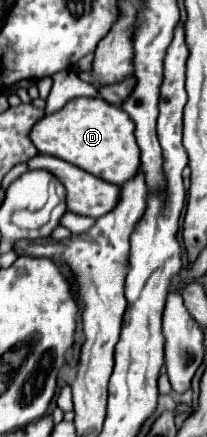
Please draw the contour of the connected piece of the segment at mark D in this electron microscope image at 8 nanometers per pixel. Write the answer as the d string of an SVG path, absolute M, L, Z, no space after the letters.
M80 97L68 101L60 111L40 119L32 133L32 143L40 153L64 159L108 183L124 185L140 171L140 149L134 137L134 123L122 107L102 97Z

